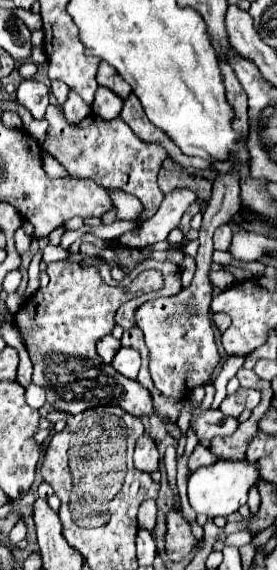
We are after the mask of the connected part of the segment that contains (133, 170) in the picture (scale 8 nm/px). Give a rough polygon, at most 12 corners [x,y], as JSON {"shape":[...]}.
{"shape":[[50,104],[42,146],[72,178],[122,188],[158,212],[160,144],[120,118],[68,124]]}

